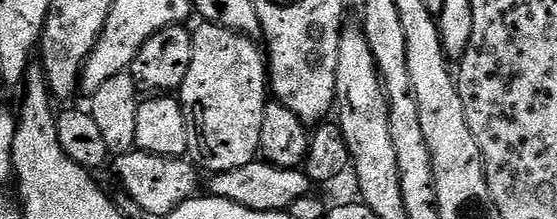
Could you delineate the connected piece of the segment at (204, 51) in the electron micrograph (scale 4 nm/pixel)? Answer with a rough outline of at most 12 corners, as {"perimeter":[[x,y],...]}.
{"perimeter":[[200,24],[178,97],[209,175],[257,161],[265,55]]}

